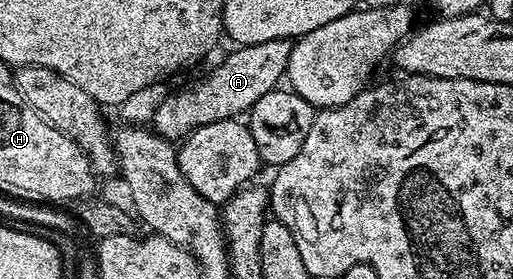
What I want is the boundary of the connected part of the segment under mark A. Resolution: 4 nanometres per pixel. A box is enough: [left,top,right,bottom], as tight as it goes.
[151,39,293,141]

